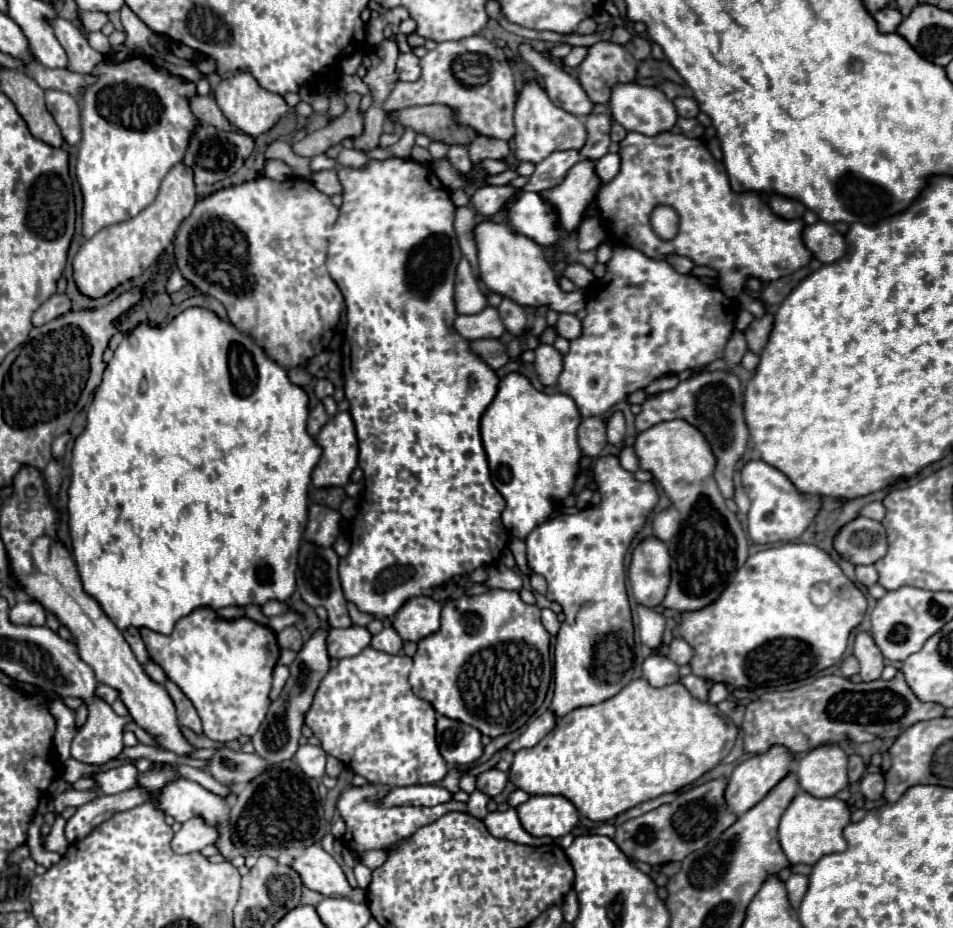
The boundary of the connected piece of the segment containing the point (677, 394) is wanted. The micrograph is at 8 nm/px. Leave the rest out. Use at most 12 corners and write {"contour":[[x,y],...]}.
{"contour":[[729,371],[701,373],[647,399],[641,433],[685,419],[717,457],[715,481],[733,499],[747,425]]}

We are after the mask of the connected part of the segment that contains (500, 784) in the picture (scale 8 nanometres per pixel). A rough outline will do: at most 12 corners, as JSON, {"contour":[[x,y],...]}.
{"contour":[[489,769],[477,775],[477,789],[489,797],[499,795],[507,773]]}

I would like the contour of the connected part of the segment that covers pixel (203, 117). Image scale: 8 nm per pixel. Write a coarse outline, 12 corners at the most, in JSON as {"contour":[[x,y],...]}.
{"contour":[[195,95],[189,107],[199,121],[231,129],[213,95]]}

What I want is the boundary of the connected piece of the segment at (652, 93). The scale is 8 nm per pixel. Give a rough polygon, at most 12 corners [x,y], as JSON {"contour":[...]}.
{"contour":[[619,83],[611,117],[627,131],[657,135],[677,123],[659,87]]}

